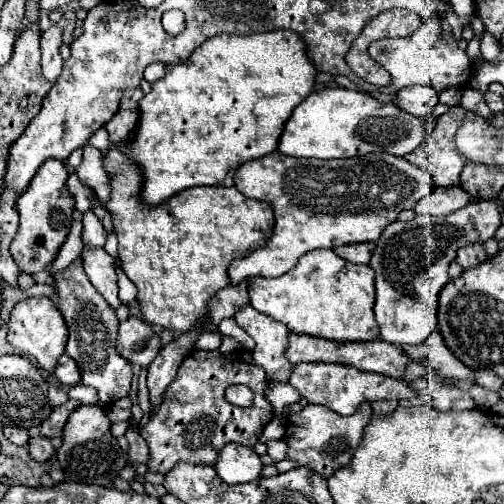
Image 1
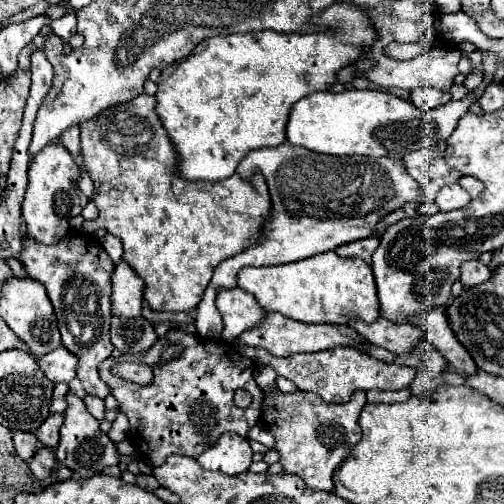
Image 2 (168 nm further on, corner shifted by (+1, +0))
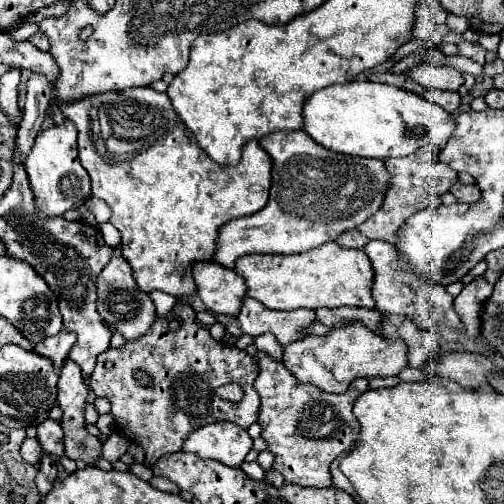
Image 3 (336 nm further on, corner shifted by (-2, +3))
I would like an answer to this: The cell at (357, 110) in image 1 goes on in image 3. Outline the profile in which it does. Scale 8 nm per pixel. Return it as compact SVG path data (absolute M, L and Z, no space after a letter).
M351 81L313 93L303 105L305 131L323 147L353 157L407 157L423 145L443 147L455 129L453 115L425 97L383 83Z

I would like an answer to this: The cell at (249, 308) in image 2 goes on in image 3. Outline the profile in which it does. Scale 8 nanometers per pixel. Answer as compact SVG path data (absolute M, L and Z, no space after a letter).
M199 261L193 267L197 295L205 307L219 315L235 317L247 295L245 281L233 269L219 267L215 261Z

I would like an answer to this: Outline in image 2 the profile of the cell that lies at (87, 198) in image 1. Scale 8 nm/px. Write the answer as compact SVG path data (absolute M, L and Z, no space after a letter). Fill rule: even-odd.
M140 94L140 96L132 98L130 102L118 104L118 106L114 106L114 108L108 108L108 110L104 110L100 116L92 118L90 122L80 124L80 146L82 146L84 166L86 166L86 170L88 170L90 178L92 178L92 182L94 182L94 198L92 198L92 200L94 200L96 208L100 210L100 214L98 214L96 220L87 221L86 224L84 221L80 232L92 234L92 232L96 232L98 228L106 228L110 234L114 234L114 236L118 236L118 238L122 240L122 244L124 244L124 256L122 256L122 258L124 258L124 262L128 262L130 268L144 280L144 284L146 284L146 286L144 286L144 300L148 302L148 306L150 306L154 312L190 312L192 308L196 308L196 306L200 304L202 294L204 294L204 290L206 290L206 286L208 286L208 282L210 282L210 278L212 278L212 272L214 272L214 268L216 268L222 260L226 260L226 258L230 258L230 256L234 256L234 254L240 254L240 252L244 252L248 246L260 244L260 242L264 240L264 226L266 226L266 222L270 220L270 214L272 214L272 208L270 208L272 202L270 202L268 186L266 186L266 182L264 182L262 176L254 176L252 182L242 182L238 174L234 174L234 176L230 176L228 180L222 180L222 182L190 182L190 180L180 178L180 176L176 174L176 152L174 152L174 146L170 144L170 140L168 140L168 136L166 136L166 132L164 132L160 120L158 120L158 116L156 116L156 112L154 112L154 104L156 104L156 98L154 98L154 96L150 96L150 94ZM104 128L116 128L116 130L122 130L122 132L128 134L128 136L134 136L134 154L132 154L134 160L130 158L130 154L116 154L116 146L118 146L118 144L104 142Z

